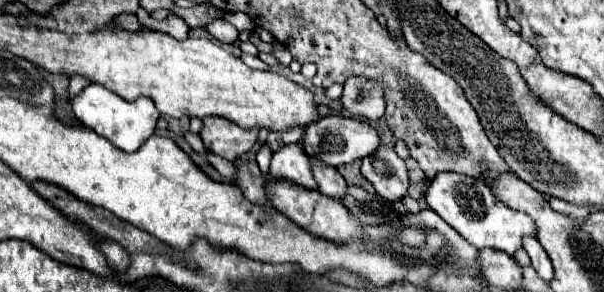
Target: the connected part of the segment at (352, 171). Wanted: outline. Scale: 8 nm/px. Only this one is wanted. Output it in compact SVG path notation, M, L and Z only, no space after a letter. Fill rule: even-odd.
M360 160L350 162L350 164L344 164L344 166L338 166L338 172L344 176L344 180L350 186L360 186L360 188L364 188L368 192L374 192L374 186L360 174Z

